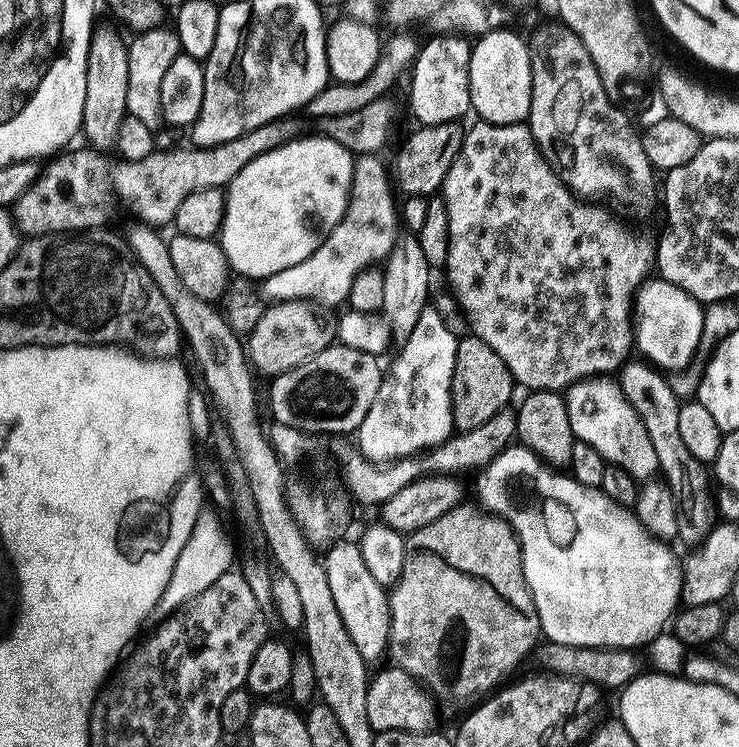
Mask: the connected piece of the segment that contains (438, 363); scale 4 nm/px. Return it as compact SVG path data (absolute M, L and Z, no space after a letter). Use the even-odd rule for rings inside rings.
M427 306L418 318L418 326L410 334L410 338L402 346L400 357L392 366L392 373L381 379L380 389L374 398L374 406L366 414L362 426L358 429L360 436L359 455L373 462L391 462L402 460L405 456L414 456L425 450L435 448L453 435L452 422L452 375L454 374L454 358L456 357L457 333L448 329L446 321L434 306Z

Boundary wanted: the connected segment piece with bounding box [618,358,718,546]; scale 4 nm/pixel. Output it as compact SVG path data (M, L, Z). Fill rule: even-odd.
M632 358L619 369L620 389L622 394L626 394L630 406L634 406L638 418L642 418L642 426L646 426L646 434L650 434L654 454L658 454L659 471L661 473L669 471L666 483L676 498L679 543L695 546L701 540L705 540L718 523L718 508L714 503L714 494L712 496L708 486L710 472L702 462L698 462L698 458L694 458L694 454L690 454L690 450L686 450L682 442L678 431L678 410L681 401L676 400L671 386L660 377L663 375L651 363L643 363L639 364L635 358Z

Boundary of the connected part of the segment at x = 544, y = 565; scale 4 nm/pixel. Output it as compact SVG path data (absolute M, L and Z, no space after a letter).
M509 446L499 452L479 476L484 492L491 488L521 488L533 496L525 508L518 497L506 497L503 515L520 541L524 580L538 610L541 633L551 643L636 650L639 644L651 645L653 638L665 631L677 611L676 600L678 604L682 596L682 564L668 549L671 547L649 535L631 511L618 506L599 488L582 486L571 475L545 464L523 446Z

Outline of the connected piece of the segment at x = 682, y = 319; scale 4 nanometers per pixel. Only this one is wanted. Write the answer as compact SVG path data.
M659 278L652 279L641 284L634 297L635 347L641 348L657 369L684 368L691 362L696 347L701 347L705 309L686 290Z

